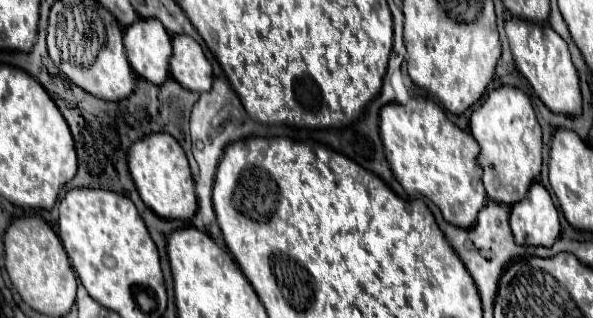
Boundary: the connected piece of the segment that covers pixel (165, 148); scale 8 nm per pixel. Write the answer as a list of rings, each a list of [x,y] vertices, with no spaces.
[[[164,132],[148,134],[136,140],[128,150],[128,168],[142,202],[164,220],[190,220],[198,208],[194,180],[180,144]]]

